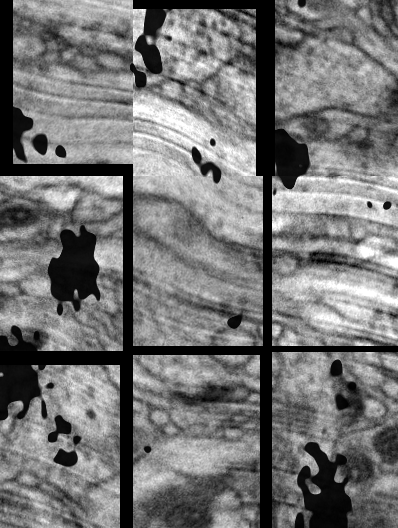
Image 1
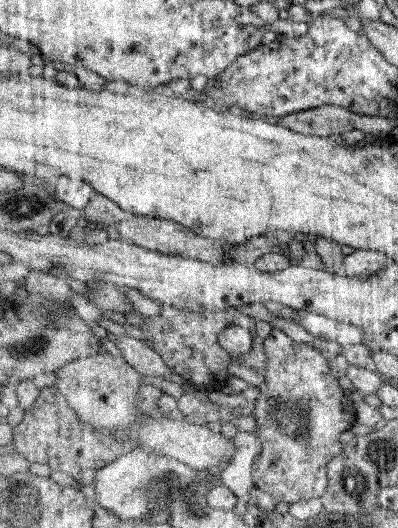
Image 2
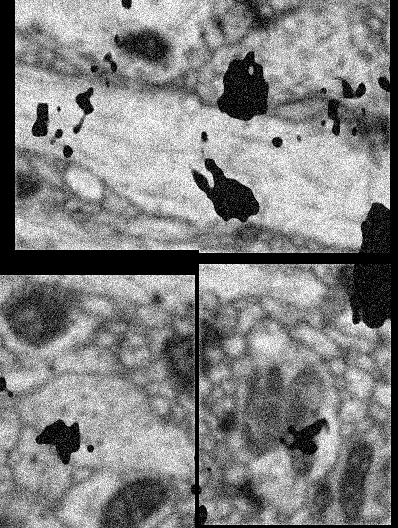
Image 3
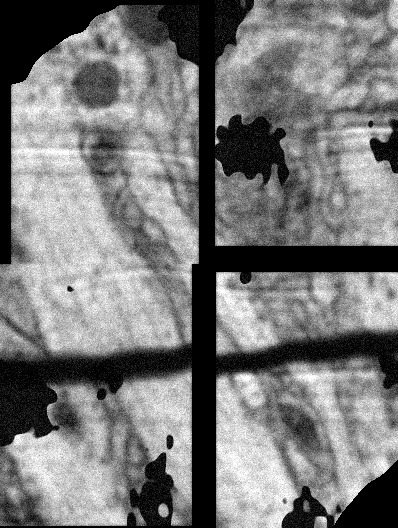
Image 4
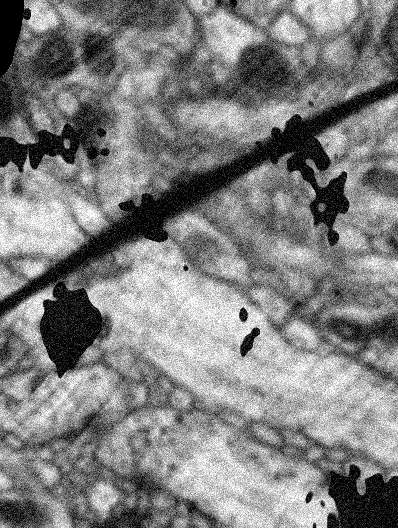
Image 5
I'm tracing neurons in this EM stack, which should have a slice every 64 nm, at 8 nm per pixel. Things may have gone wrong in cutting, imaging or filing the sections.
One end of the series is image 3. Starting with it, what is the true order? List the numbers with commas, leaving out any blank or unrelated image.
3, 4, 2, 1, 5

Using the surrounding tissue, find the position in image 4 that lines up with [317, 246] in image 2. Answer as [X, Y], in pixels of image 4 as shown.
[112, 203]

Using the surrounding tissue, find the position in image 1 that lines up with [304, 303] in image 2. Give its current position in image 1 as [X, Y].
[314, 300]

